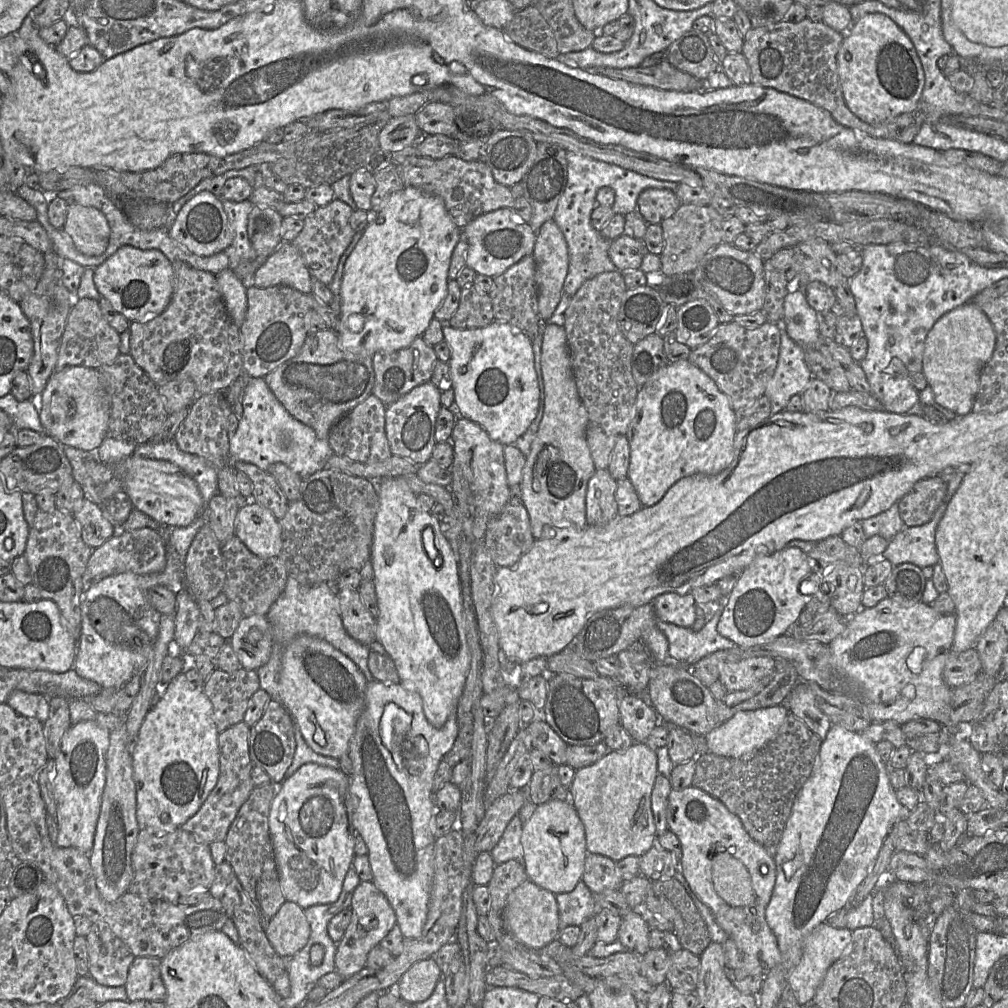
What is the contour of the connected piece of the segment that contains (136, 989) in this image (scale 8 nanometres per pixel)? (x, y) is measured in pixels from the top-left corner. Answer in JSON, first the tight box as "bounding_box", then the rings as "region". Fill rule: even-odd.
{"bounding_box":[124,957,166,1001],"region":[[[135,957],[124,985],[129,1001],[164,1001],[166,989],[160,974],[161,960],[155,957]]]}

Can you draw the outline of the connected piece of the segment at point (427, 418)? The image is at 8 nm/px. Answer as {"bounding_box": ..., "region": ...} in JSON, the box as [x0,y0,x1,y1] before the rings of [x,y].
{"bounding_box":[385,381,441,465],"region":[[[431,381],[413,388],[398,401],[386,406],[385,430],[392,454],[418,465],[429,461],[436,444],[436,420],[441,407],[440,389]]]}

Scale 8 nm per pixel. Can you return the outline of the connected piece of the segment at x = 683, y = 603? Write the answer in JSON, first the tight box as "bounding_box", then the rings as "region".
{"bounding_box":[652,593,696,628],"region":[[[663,593],[653,600],[652,605],[658,620],[685,628],[692,628],[695,623],[696,601],[690,593]]]}

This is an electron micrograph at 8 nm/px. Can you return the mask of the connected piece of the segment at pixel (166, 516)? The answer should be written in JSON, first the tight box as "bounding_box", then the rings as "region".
{"bounding_box":[123,455,204,527],"region":[[[130,455],[123,464],[126,478],[123,491],[135,509],[152,518],[157,524],[168,527],[185,527],[196,520],[204,503],[196,482],[178,466],[163,460]]]}

